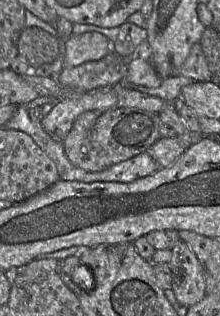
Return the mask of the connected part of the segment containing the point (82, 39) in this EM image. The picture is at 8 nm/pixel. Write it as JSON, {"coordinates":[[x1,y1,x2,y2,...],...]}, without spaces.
{"coordinates":[[96,32,72,34,65,40,63,67,100,60,113,51,111,40]]}

